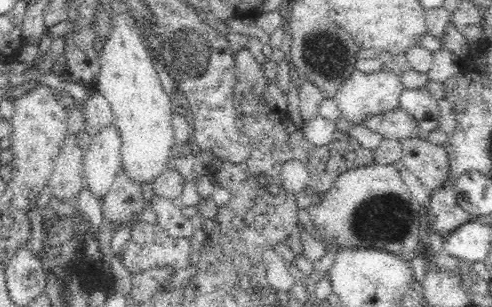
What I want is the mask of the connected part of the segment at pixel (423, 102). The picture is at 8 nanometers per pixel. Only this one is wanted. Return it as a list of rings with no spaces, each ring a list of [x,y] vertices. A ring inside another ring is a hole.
[[[426,87],[404,89],[400,94],[399,107],[405,109],[413,119],[417,120],[419,125],[417,138],[425,139],[428,132],[437,130],[439,122],[442,121],[439,118],[439,104]]]

